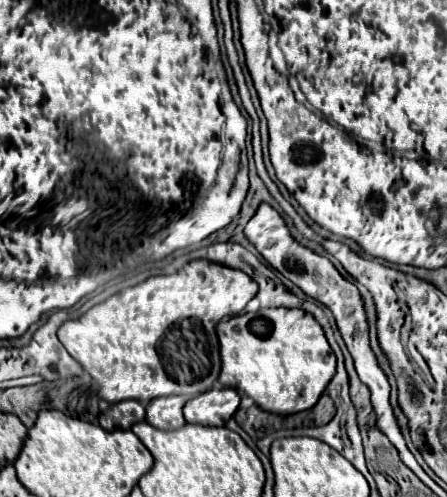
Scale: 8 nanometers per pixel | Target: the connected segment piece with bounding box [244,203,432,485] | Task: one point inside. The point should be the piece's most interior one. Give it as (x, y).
(316, 276)

